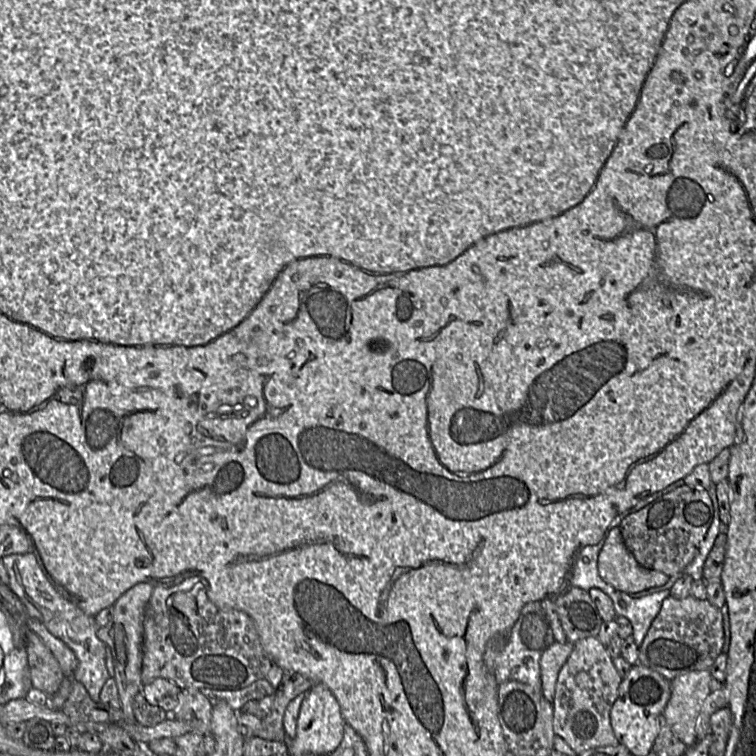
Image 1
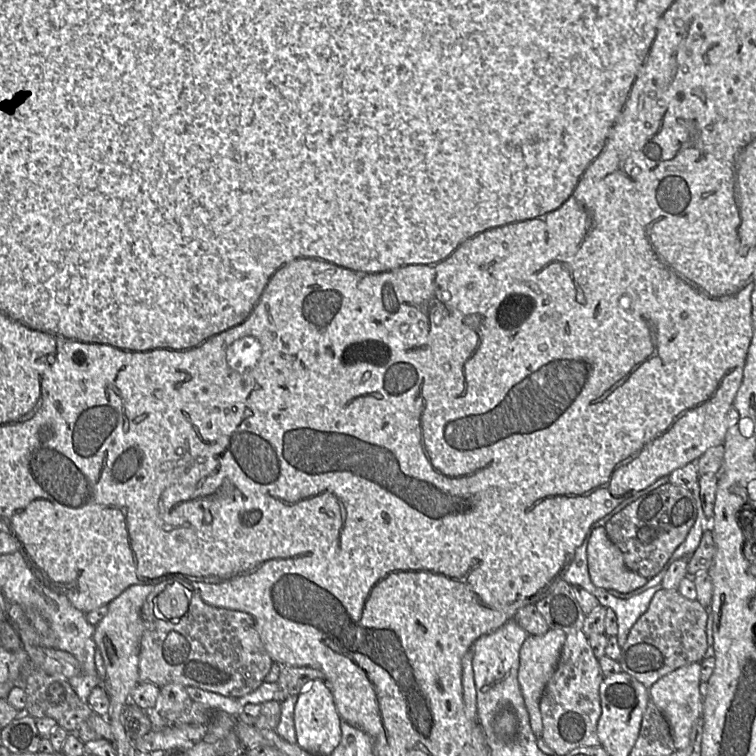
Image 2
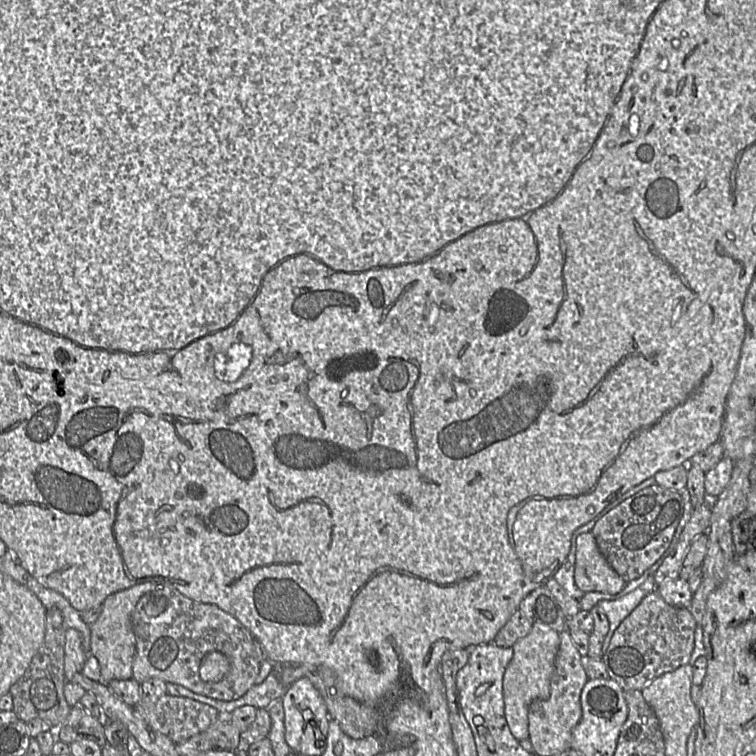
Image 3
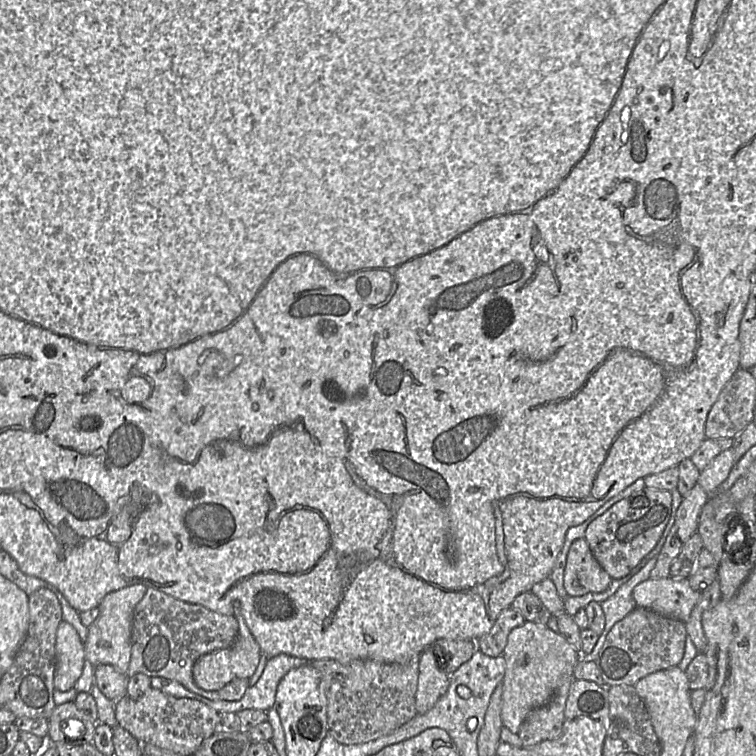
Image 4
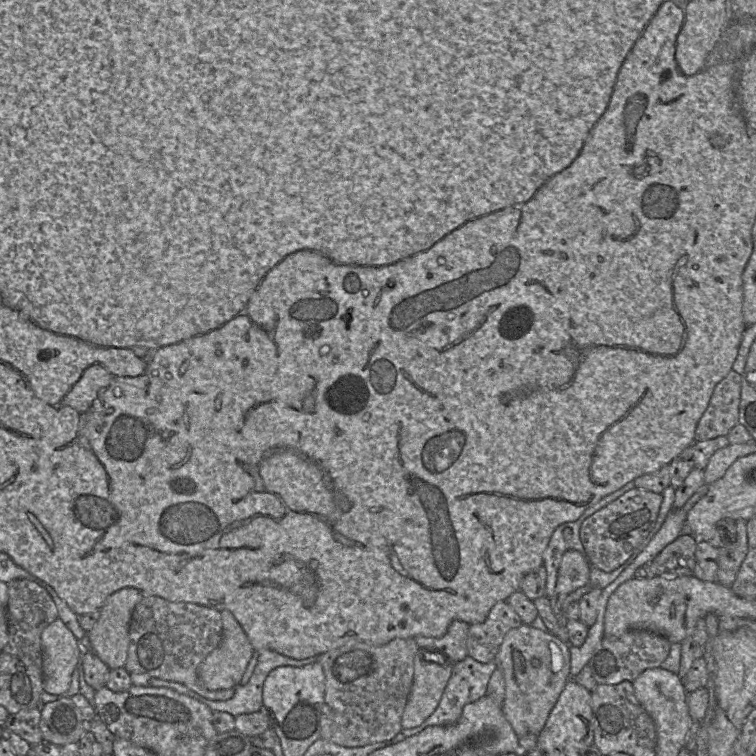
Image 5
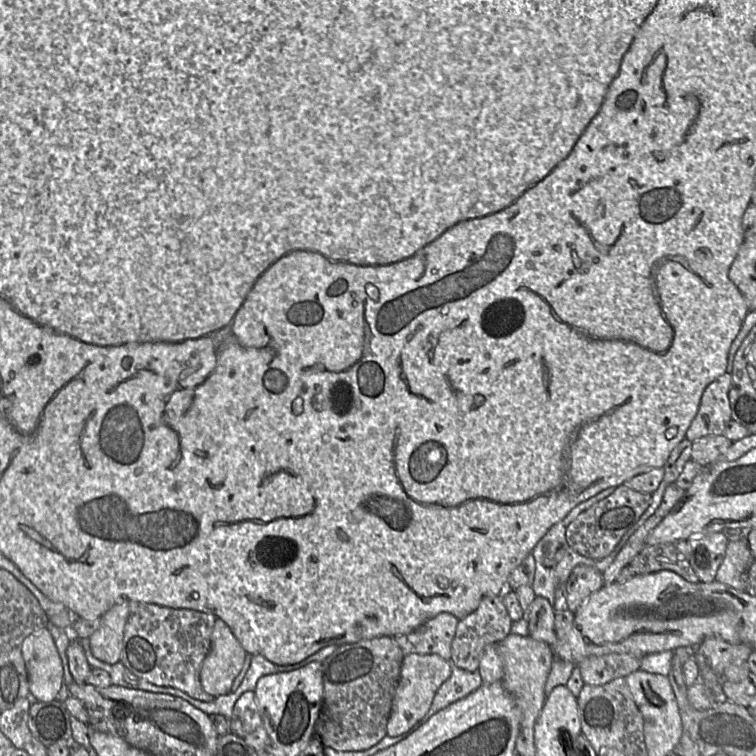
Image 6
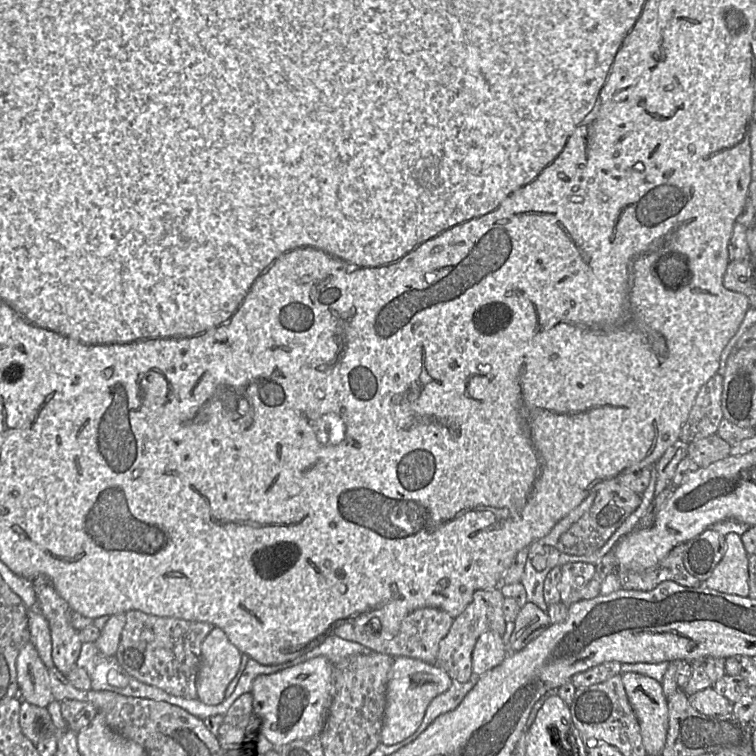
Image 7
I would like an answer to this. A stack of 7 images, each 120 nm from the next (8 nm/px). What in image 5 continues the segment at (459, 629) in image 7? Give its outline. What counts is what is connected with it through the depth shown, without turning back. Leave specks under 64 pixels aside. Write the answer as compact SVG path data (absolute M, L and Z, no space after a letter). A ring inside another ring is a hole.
M497 602L484 622L469 625L466 640L467 656L483 664L495 661L507 632L522 624L521 618L507 602Z

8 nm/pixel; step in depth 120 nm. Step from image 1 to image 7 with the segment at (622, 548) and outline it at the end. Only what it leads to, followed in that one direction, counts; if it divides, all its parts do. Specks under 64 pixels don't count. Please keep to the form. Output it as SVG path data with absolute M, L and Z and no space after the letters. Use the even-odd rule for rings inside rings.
M526 602L520 607L514 620L514 629L507 643L509 653L515 653L523 649L529 642L537 638L550 625L546 612L535 604Z

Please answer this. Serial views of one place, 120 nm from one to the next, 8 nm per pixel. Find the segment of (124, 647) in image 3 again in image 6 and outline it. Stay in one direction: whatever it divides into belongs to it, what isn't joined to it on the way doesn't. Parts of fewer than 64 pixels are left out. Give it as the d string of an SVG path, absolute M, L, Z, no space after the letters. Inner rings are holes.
M118 601L100 618L99 628L89 637L93 655L100 661L120 661L124 629L129 616L129 601Z

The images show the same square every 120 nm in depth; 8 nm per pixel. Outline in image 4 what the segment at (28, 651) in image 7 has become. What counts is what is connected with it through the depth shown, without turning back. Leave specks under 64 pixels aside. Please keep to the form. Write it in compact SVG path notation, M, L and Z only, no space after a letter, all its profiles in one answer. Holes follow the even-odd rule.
M64 620L57 629L55 649L54 687L59 691L68 691L81 676L86 658L84 644L79 634Z

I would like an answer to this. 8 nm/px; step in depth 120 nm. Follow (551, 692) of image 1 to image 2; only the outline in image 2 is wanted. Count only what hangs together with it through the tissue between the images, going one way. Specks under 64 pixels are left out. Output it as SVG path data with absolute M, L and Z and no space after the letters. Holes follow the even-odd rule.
M549 629L543 635L529 635L520 649L518 682L529 714L531 729L537 737L540 737L543 730L539 702L548 681L556 670L566 636L566 633L562 630Z

